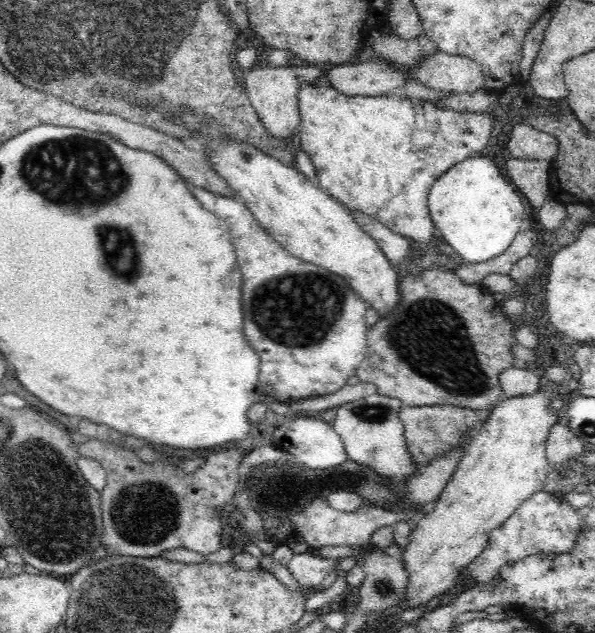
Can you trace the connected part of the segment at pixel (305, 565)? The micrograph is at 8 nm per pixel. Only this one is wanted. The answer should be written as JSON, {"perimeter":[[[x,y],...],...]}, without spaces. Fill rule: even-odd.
{"perimeter":[[[310,552],[295,553],[287,567],[303,587],[320,589],[333,577],[337,561],[339,560],[312,555]]]}

